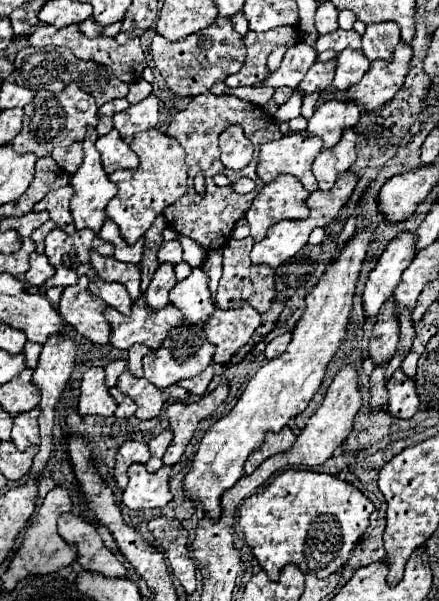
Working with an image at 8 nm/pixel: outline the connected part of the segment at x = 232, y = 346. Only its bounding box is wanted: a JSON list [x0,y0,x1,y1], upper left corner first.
[206,307,260,363]

